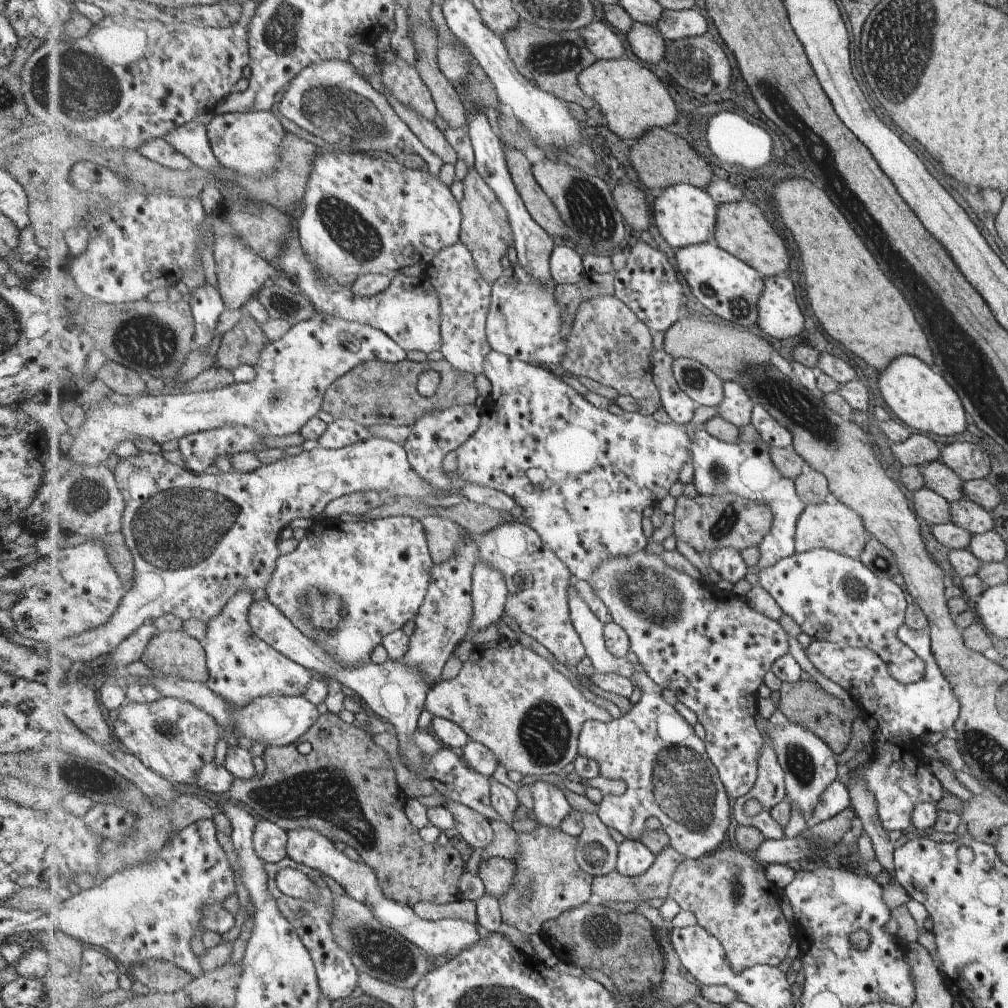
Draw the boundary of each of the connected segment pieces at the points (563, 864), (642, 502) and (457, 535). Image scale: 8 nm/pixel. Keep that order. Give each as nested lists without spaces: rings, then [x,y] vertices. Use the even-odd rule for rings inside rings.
[[[539,824],[530,832],[517,833],[521,851],[514,856],[517,865],[510,889],[500,898],[502,920],[517,932],[540,932],[547,920],[561,918],[571,909],[589,902],[595,878],[577,862],[577,840],[559,827]]]
[[[494,349],[487,356],[484,374],[491,380],[493,392],[481,407],[481,426],[472,435],[472,438],[469,438],[468,442],[457,448],[458,470],[456,473],[459,478],[466,483],[493,488],[509,494],[511,498],[515,498],[517,506],[521,506],[523,509],[522,520],[532,526],[540,534],[546,546],[552,548],[561,560],[569,566],[575,580],[590,582],[595,570],[603,562],[607,562],[611,558],[617,558],[617,556],[627,557],[629,554],[637,554],[639,550],[647,548],[647,544],[652,538],[648,538],[647,534],[646,536],[643,534],[643,526],[641,526],[641,520],[645,518],[645,508],[653,508],[663,498],[667,498],[667,494],[670,494],[673,486],[679,480],[681,468],[688,460],[692,459],[693,439],[689,440],[687,428],[684,425],[677,425],[673,421],[671,423],[658,422],[653,416],[647,417],[638,413],[623,413],[621,416],[617,416],[617,414],[611,414],[609,410],[596,408],[583,395],[575,392],[569,384],[565,384],[559,376],[555,376],[549,370],[545,370],[541,366],[532,366]]]
[[[428,515],[421,522],[428,536],[428,547],[435,564],[448,561],[456,553],[456,548],[467,531],[451,519],[441,516]]]

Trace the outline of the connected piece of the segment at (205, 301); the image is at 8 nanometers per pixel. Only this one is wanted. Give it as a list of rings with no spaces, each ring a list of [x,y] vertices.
[[[211,284],[201,286],[201,288],[196,289],[191,296],[189,302],[196,323],[194,347],[197,350],[207,350],[217,336],[217,334],[213,335],[213,333],[215,332],[215,328],[217,328],[219,316],[221,316],[223,311],[228,307],[220,292],[217,292],[217,288],[211,286]]]

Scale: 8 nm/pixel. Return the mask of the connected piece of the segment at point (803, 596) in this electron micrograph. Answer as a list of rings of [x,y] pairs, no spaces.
[[[819,548],[805,553],[783,558],[776,566],[758,572],[759,584],[775,598],[784,613],[788,614],[813,640],[834,641],[835,643],[866,647],[876,651],[888,664],[893,679],[904,684],[912,684],[924,677],[924,663],[899,639],[896,631],[904,624],[905,596],[893,580],[885,582],[875,572],[869,570],[861,559],[840,554],[832,549]]]

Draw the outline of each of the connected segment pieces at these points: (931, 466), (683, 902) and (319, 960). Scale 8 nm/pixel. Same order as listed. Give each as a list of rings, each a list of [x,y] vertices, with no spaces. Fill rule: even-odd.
[[[933,460],[917,465],[924,487],[935,491],[949,504],[960,500],[963,497],[961,485],[963,482],[946,466]]]
[[[724,845],[712,856],[686,859],[673,876],[669,898],[675,900],[682,909],[692,911],[697,916],[698,924],[723,944],[726,956],[737,974],[756,965],[778,966],[788,958],[795,940],[791,932],[794,923],[787,922],[781,910],[779,895],[767,878],[765,866],[749,853]]]
[[[285,856],[284,860],[279,863],[265,863],[265,869],[268,872],[269,891],[273,894],[277,902],[277,908],[281,910],[283,918],[287,918],[291,922],[291,926],[298,931],[301,942],[305,944],[305,948],[309,950],[313,964],[315,964],[315,972],[319,978],[319,986],[321,986],[322,996],[326,1000],[347,1000],[349,997],[357,994],[360,987],[360,973],[355,967],[351,956],[343,951],[335,941],[334,933],[330,928],[332,913],[334,911],[334,895],[329,890],[329,886],[323,882],[320,875],[314,869],[306,865],[298,864],[291,857]],[[291,868],[303,872],[309,880],[315,882],[315,886],[319,890],[319,897],[315,901],[307,901],[285,895],[279,888],[276,882],[277,876],[281,870]]]

